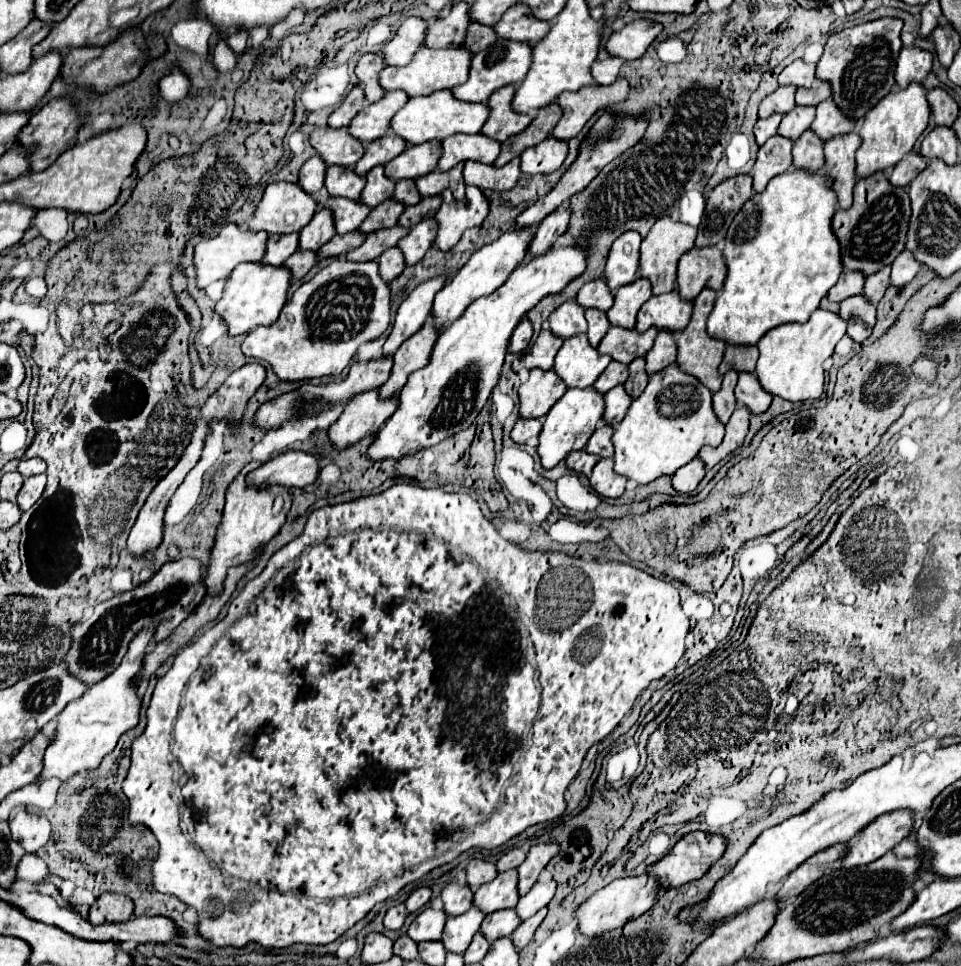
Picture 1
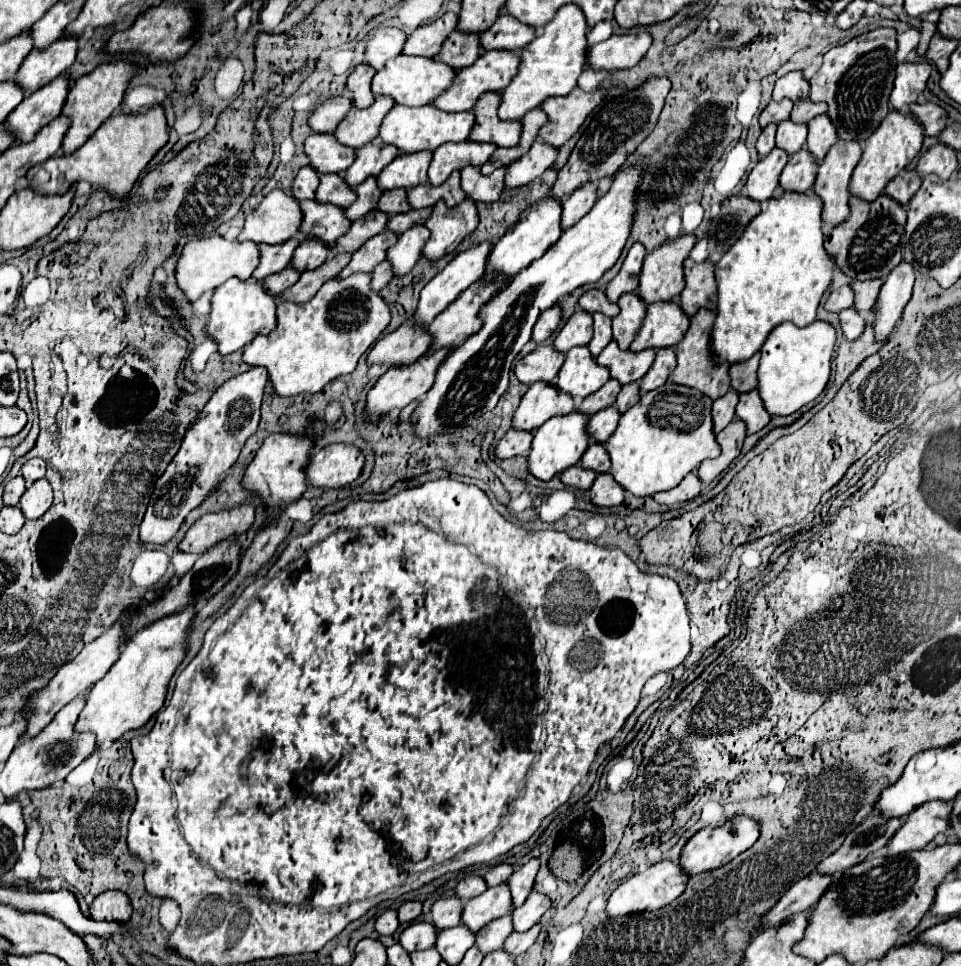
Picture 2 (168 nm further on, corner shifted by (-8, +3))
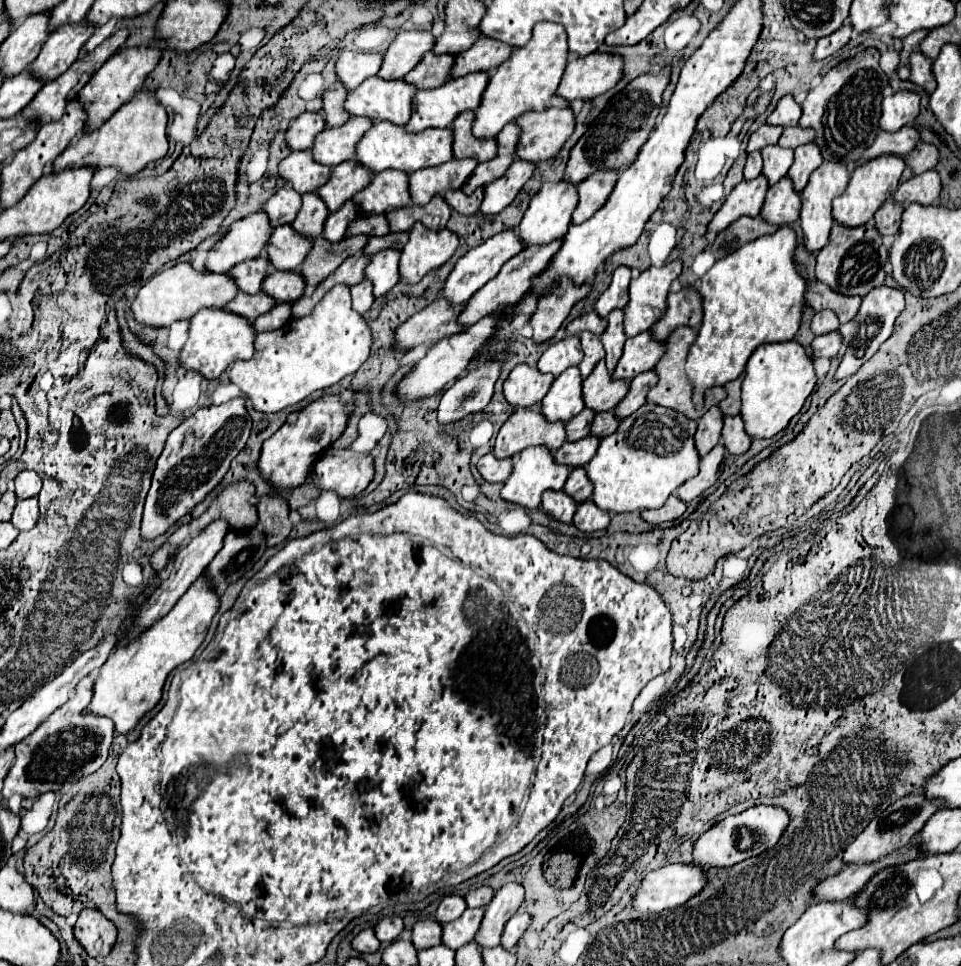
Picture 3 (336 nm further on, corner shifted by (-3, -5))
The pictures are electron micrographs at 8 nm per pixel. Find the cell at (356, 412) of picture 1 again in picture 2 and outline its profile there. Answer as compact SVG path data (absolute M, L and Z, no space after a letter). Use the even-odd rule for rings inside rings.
M438 349L426 357L420 357L414 361L414 365L402 365L402 367L392 367L386 375L382 375L378 379L378 383L370 389L368 393L368 417L374 421L394 409L402 409L412 401L418 401L424 397L424 393L428 393L428 389L432 387L436 369L440 367L440 361L444 361L444 357L448 355L450 349Z

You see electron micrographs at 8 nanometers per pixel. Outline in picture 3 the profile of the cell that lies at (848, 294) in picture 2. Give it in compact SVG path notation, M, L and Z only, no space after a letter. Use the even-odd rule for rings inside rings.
M819 311L815 313L813 321L811 321L811 331L815 335L823 335L823 333L829 333L829 331L835 331L839 329L839 319L835 317L835 311Z

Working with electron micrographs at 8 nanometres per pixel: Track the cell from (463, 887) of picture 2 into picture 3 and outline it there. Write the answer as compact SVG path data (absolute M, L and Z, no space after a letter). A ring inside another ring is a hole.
M447 895L447 897L443 897L441 905L437 907L435 919L437 919L439 923L455 921L455 919L459 919L459 915L461 915L465 909L467 909L467 903L465 903L463 897L459 897L459 895Z

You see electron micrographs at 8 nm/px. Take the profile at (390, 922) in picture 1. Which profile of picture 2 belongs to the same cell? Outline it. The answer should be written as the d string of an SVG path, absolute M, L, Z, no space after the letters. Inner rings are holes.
M384 911L384 913L376 919L374 929L376 929L380 935L392 935L392 933L398 929L396 911Z

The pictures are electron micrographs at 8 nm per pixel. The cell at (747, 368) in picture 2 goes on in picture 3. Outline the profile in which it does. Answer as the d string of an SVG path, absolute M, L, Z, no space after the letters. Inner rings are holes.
M743 375L737 377L735 381L729 381L725 385L727 389L727 397L719 403L723 415L739 415L741 413L741 383L743 383Z

